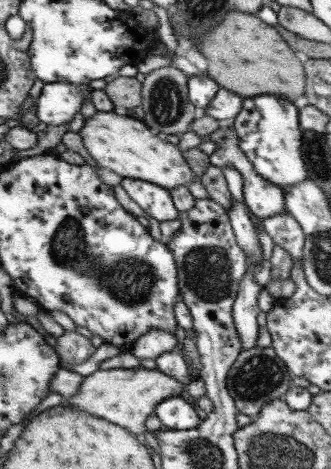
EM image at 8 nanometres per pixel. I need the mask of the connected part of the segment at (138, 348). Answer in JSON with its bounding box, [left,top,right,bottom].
[129,328,177,359]

